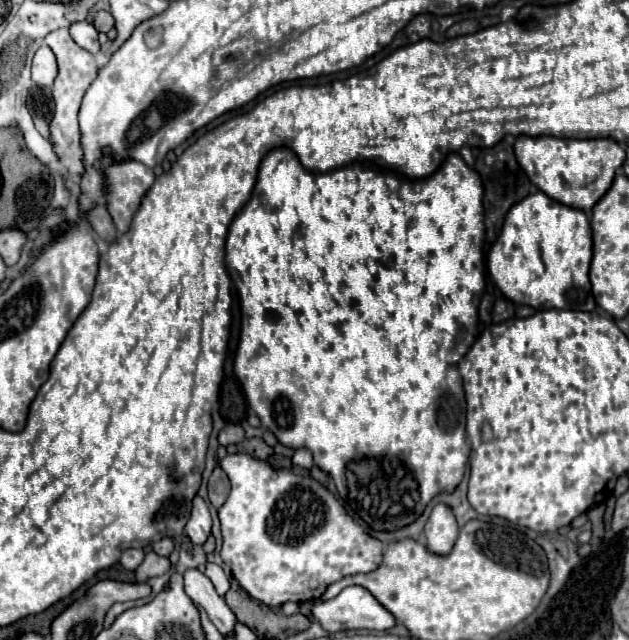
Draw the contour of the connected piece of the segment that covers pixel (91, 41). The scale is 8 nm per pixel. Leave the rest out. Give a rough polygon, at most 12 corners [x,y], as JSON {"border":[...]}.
{"border":[[79,21],[71,25],[73,41],[97,55],[97,29]]}

